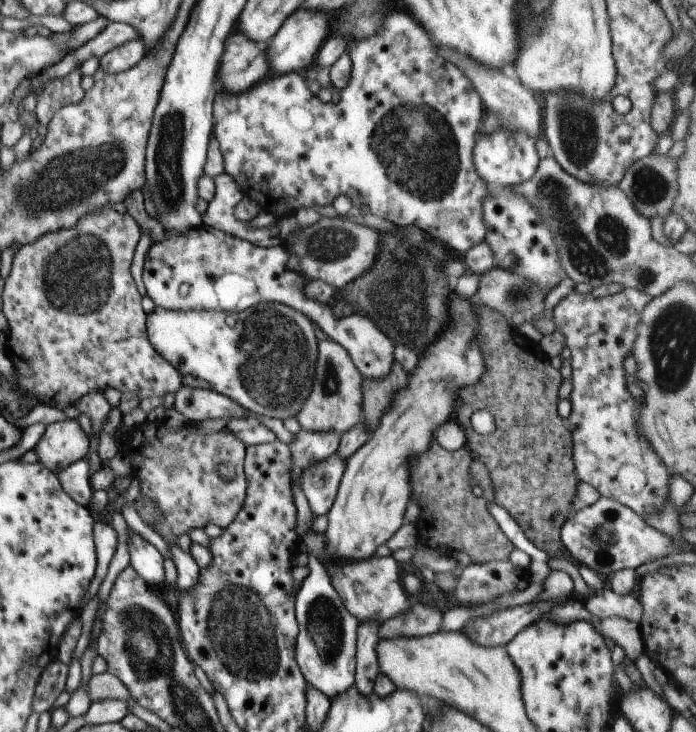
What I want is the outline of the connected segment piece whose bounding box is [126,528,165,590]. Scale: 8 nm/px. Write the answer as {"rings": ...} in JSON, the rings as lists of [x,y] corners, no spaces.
{"rings":[[[130,528],[126,530],[130,532],[128,552],[131,566],[144,578],[144,582],[150,588],[162,590],[165,584],[164,557],[154,548],[153,544],[146,542],[142,536],[138,536]]]}

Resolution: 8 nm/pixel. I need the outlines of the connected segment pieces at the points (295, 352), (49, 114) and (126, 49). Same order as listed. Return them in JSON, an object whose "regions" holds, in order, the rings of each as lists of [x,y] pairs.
{"regions":[[[[264,302],[239,313],[214,312],[214,310],[166,310],[156,306],[152,312],[147,314],[146,318],[146,330],[149,334],[150,344],[152,344],[154,350],[157,350],[162,358],[166,358],[176,368],[184,386],[201,388],[202,390],[213,390],[228,398],[232,398],[244,410],[250,410],[254,415],[262,414],[262,416],[278,418],[278,420],[282,421],[286,420],[286,418],[296,417],[302,408],[302,404],[306,402],[306,398],[312,392],[316,372],[316,360],[318,358],[318,339],[314,334],[313,328],[314,326],[312,326],[311,320],[306,315],[294,308],[290,308],[290,306],[274,302]]],[[[76,66],[70,74],[64,78],[54,78],[50,86],[46,86],[42,92],[36,94],[36,110],[39,122],[48,126],[50,120],[58,110],[62,110],[70,104],[78,104],[84,100],[85,90],[81,85],[80,67]]],[[[130,41],[107,52],[100,60],[100,68],[110,74],[122,74],[134,68],[144,55],[144,44]]]]}

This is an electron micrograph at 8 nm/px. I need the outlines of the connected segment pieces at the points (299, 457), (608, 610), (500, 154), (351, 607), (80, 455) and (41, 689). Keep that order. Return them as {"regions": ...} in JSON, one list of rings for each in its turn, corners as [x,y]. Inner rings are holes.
{"regions":[[[[300,429],[289,445],[292,454],[292,468],[290,469],[292,483],[300,483],[300,474],[304,472],[306,466],[318,464],[318,462],[326,460],[328,456],[335,454],[341,440],[342,436],[334,434],[334,430],[311,432]],[[293,476],[296,476],[296,480]]],[[[607,587],[601,593],[584,601],[583,605],[593,616],[598,616],[602,620],[616,617],[638,623],[643,613],[641,602],[634,596],[629,593],[616,594]]],[[[496,130],[492,136],[476,138],[476,144],[472,150],[472,160],[478,176],[486,183],[490,192],[498,190],[498,186],[517,186],[530,180],[536,170],[540,158],[536,152],[536,140],[530,138],[526,132],[508,132],[508,130]]],[[[370,558],[364,562],[350,562],[342,566],[322,566],[330,568],[332,586],[340,594],[346,610],[358,618],[358,622],[384,622],[388,618],[400,616],[402,612],[410,610],[410,600],[402,588],[400,576],[398,576],[398,564],[392,558]]],[[[77,419],[64,420],[49,424],[33,450],[38,462],[56,474],[58,470],[87,458],[89,440]]],[[[59,659],[52,660],[44,669],[35,688],[32,708],[34,712],[46,712],[65,690],[69,666]]]]}

